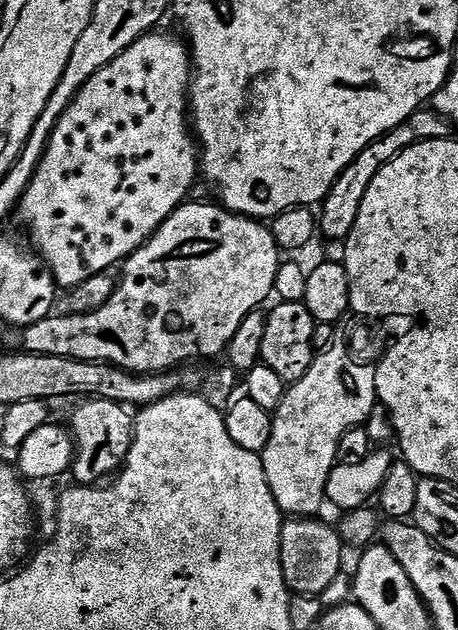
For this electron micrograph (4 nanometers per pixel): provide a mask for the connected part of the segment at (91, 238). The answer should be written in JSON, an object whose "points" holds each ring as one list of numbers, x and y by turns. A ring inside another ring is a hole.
{"points":[[160,33,145,34,134,44,130,44,130,48,126,48,126,52,122,52,113,62,106,64,106,68,94,72,94,76,90,76,90,80,86,80,86,84,78,92,78,96,74,96,70,108,66,108,66,112,62,112,62,120,58,120,58,124,50,136,46,152,34,172,34,180,30,180,30,188,26,188,26,192,22,196,18,207,18,218,24,221,24,226,28,229,29,236,32,237,31,249,44,261,45,266,52,273,52,279,56,282,57,287,71,288,90,280,90,276,98,276,119,267,124,259,129,258,149,238,154,236,156,229,179,206,184,205,186,199,191,195,188,193,191,192,196,178,198,182,198,146,190,137,190,83,194,73,190,61,190,51,187,45,182,44,181,39,179,42,178,39,171,38,168,34]]}

